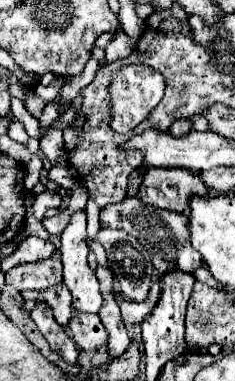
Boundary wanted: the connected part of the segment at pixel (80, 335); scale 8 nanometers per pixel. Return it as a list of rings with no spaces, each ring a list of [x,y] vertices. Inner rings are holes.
[[[74,313],[70,321],[70,333],[80,351],[100,349],[102,345],[108,343],[108,331],[100,323],[98,315]]]

